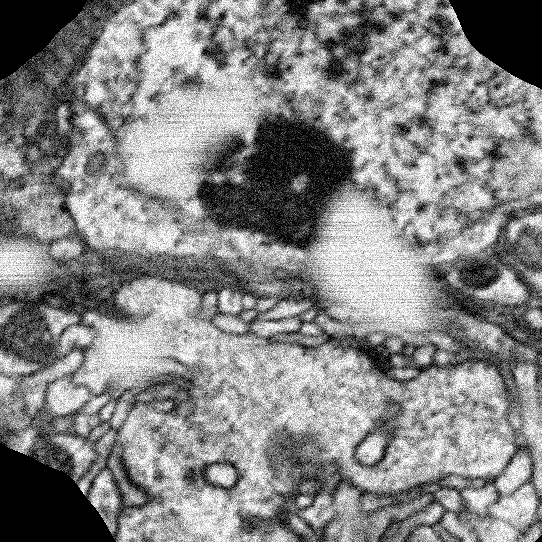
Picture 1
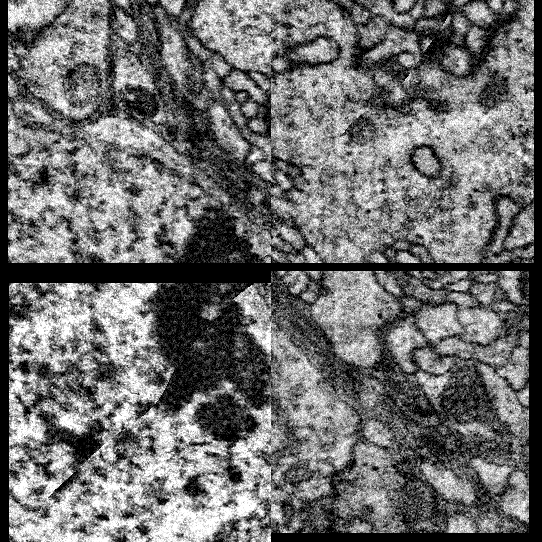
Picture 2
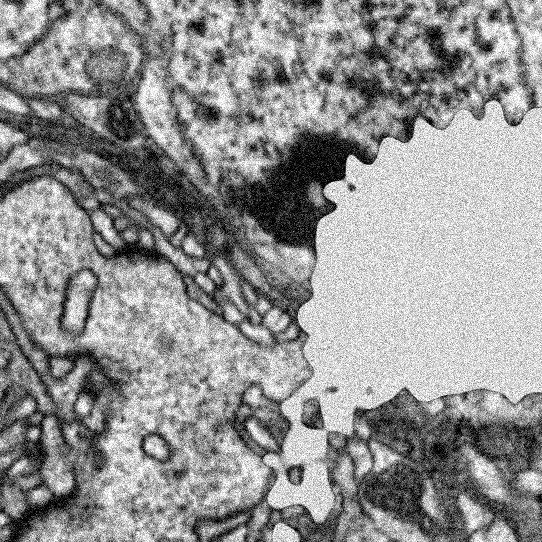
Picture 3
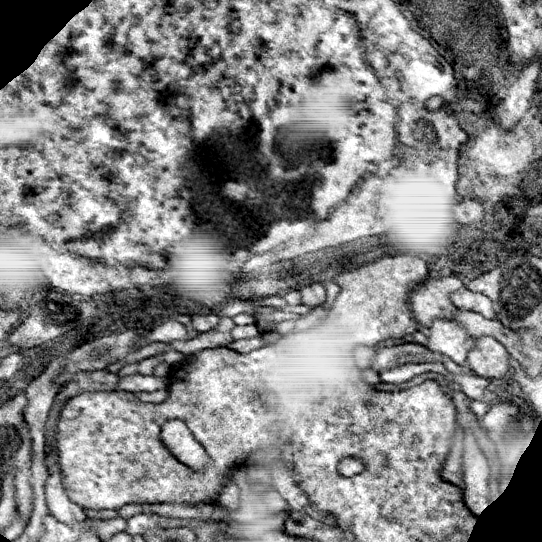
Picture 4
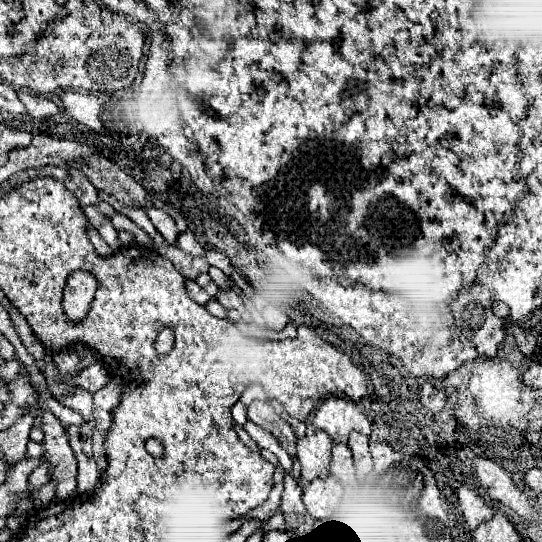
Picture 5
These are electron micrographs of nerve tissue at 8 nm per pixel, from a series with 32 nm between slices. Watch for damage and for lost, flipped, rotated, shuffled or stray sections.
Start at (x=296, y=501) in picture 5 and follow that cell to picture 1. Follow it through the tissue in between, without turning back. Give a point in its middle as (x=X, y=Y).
(x=84, y=424)

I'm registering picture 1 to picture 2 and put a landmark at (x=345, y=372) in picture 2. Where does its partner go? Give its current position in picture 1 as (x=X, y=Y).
(x=131, y=269)

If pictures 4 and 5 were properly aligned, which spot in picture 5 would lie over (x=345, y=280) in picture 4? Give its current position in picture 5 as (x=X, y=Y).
(x=305, y=337)

